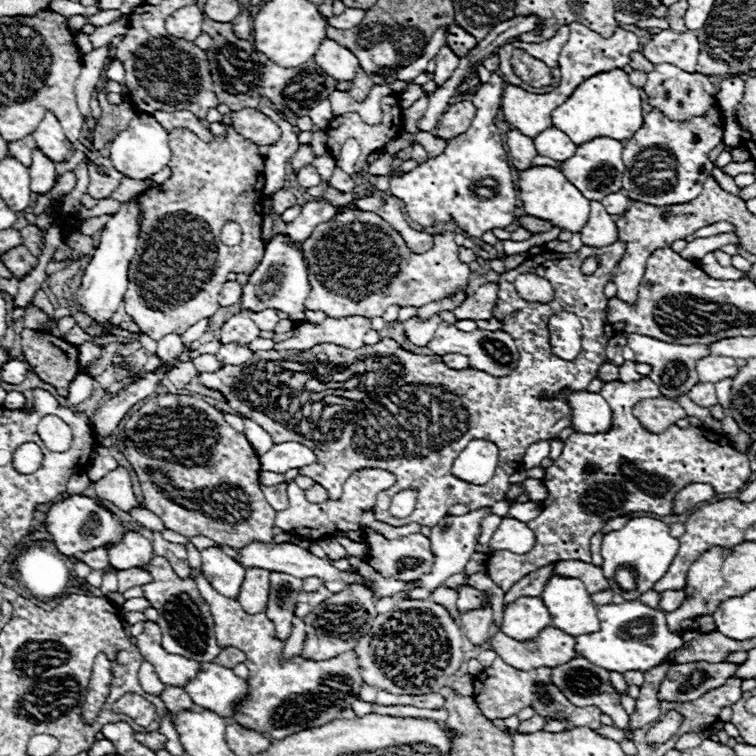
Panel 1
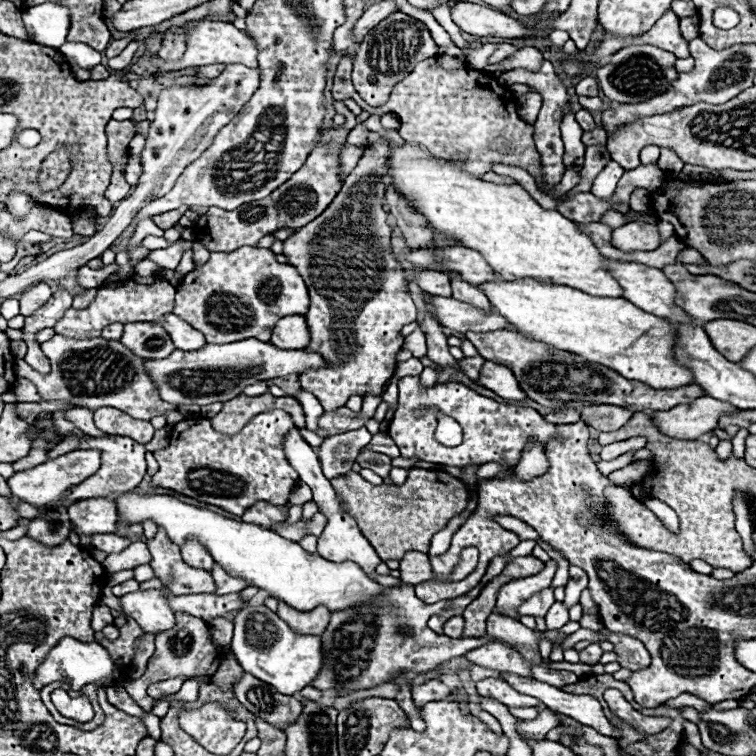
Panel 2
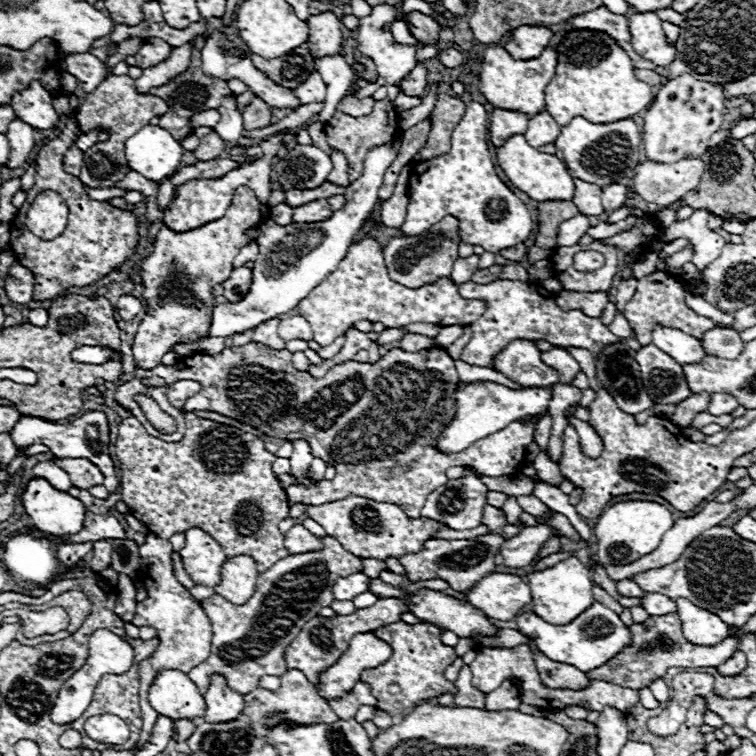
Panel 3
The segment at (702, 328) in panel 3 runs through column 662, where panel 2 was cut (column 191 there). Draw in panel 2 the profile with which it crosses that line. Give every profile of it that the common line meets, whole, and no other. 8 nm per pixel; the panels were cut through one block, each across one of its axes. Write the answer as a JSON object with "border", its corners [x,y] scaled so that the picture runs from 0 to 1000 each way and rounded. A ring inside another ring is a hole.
{"border":[[[320,325],[310,333],[280,333],[278,344],[270,352],[249,360],[233,384],[233,402],[228,415],[238,418],[254,434],[265,437],[278,455],[304,455],[304,450],[325,450],[325,444],[357,450],[357,439],[373,418],[381,418],[384,413],[405,415],[407,402],[410,394],[402,370],[386,352],[365,347],[362,336],[354,328]]]}

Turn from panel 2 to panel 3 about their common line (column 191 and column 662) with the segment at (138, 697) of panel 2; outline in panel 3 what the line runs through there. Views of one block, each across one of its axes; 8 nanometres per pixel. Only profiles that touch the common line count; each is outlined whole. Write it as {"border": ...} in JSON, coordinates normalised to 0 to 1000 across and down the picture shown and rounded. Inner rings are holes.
{"border":[[[884,812],[884,815],[860,815],[854,823],[836,825],[836,852],[825,857],[820,865],[815,865],[804,878],[786,884],[783,889],[775,889],[778,897],[783,899],[799,899],[823,910],[857,910],[862,899],[876,897],[884,884],[889,881],[902,881],[902,884],[931,884],[931,881],[952,881],[958,873],[963,873],[974,862],[974,849],[971,844],[960,844],[947,854],[921,854],[910,852],[910,847],[902,841],[899,833],[899,817],[897,812]]]}

